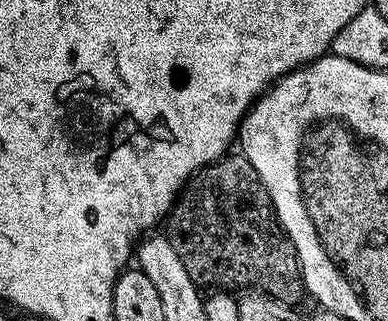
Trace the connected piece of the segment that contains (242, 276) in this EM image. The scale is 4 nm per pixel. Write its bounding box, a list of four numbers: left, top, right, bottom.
[167,154,306,305]

